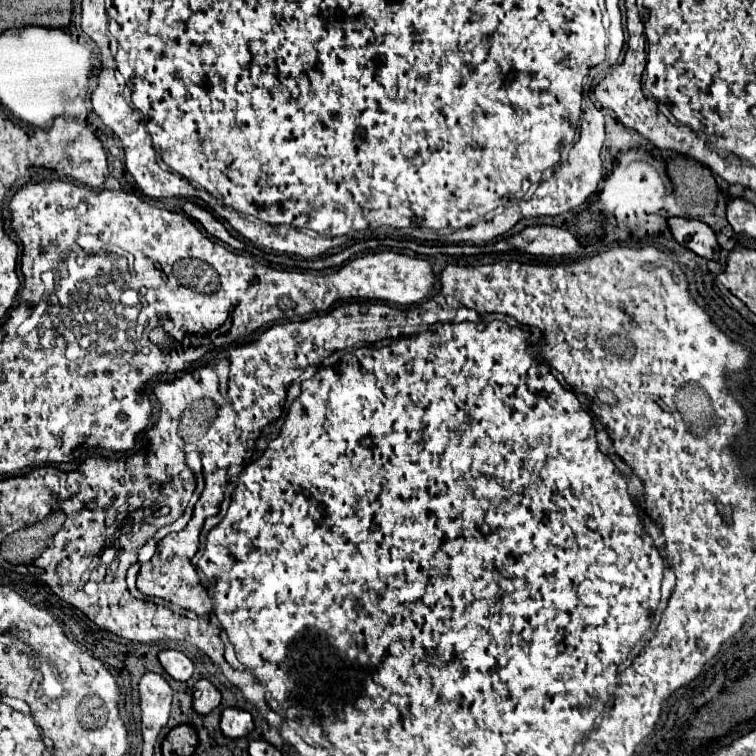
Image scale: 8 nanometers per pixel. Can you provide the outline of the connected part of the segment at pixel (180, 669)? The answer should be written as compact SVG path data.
M163 650L159 654L159 662L161 666L165 668L165 672L179 680L179 682L185 682L191 678L193 674L193 662L183 654L183 652L177 652L177 650Z

